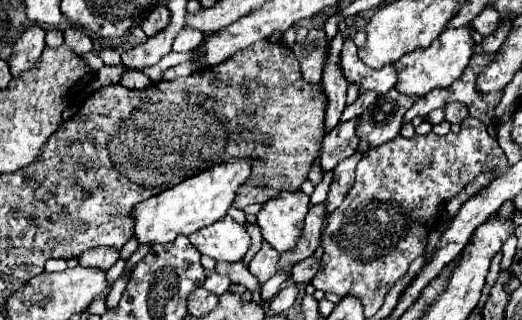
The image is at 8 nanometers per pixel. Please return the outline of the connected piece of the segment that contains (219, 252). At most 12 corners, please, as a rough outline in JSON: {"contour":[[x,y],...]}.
{"contour":[[224,216],[188,238],[216,262],[240,262],[250,234]]}

